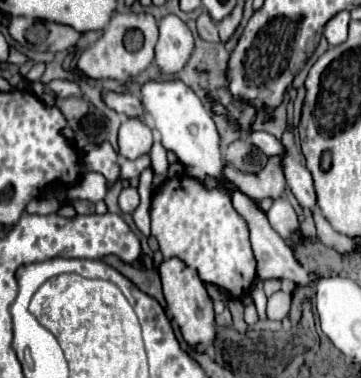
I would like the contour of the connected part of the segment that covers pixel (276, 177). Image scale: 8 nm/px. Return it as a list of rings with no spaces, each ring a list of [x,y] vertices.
[[[270,157],[268,159],[268,165],[252,175],[252,173],[244,173],[244,171],[238,171],[234,169],[232,165],[224,163],[224,169],[222,169],[222,175],[234,183],[242,193],[246,193],[248,197],[260,201],[264,197],[280,197],[286,189],[286,181],[282,177],[282,167],[278,165],[278,157]]]

